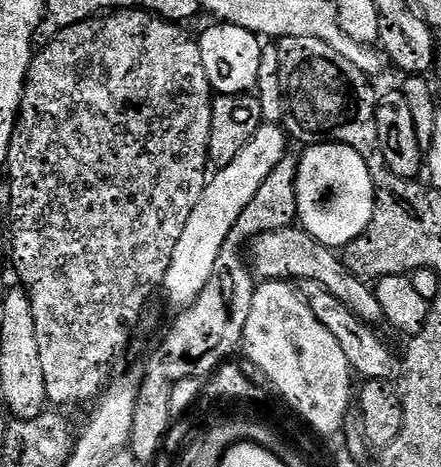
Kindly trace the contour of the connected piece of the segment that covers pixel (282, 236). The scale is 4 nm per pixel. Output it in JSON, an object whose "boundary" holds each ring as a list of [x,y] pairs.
{"boundary":[[[299,225],[254,237],[246,247],[246,262],[257,280],[318,281],[326,293],[334,293],[334,297],[338,297],[338,301],[342,301],[342,305],[346,305],[346,309],[350,309],[350,313],[357,315],[362,322],[373,325],[384,323],[382,305],[378,305],[375,290],[365,280],[354,277],[333,248],[322,245],[322,241]]]}

